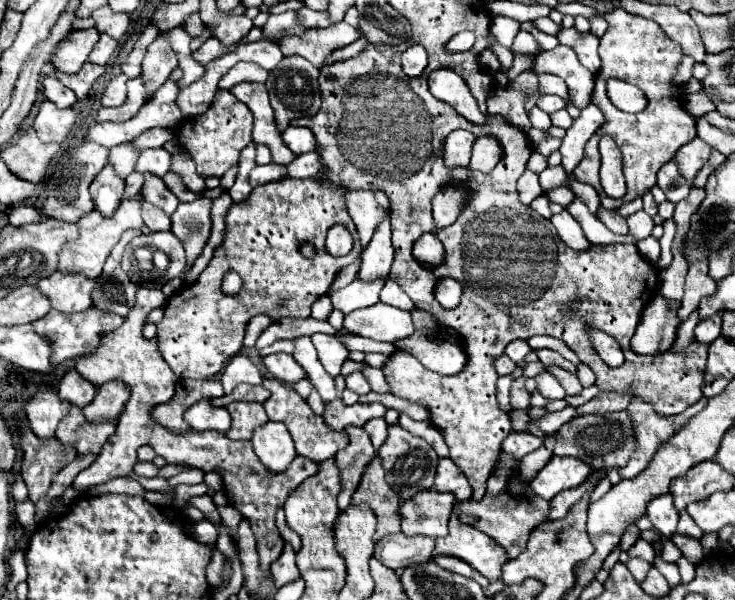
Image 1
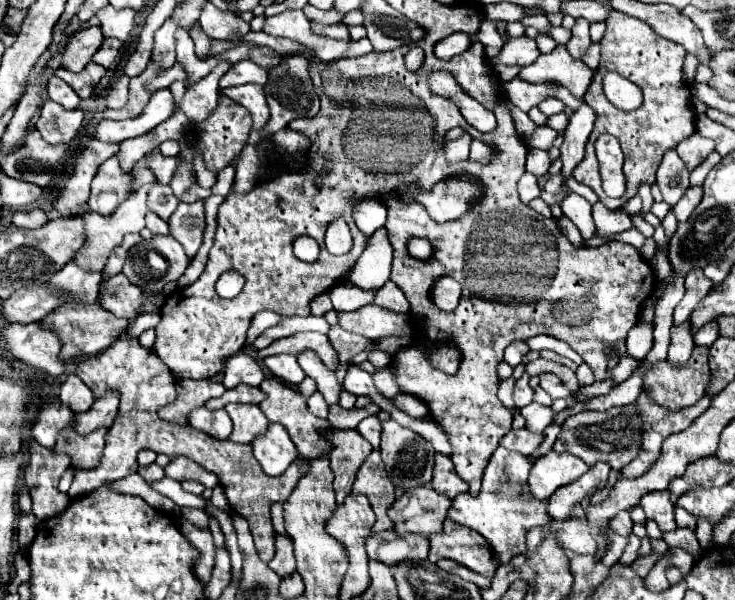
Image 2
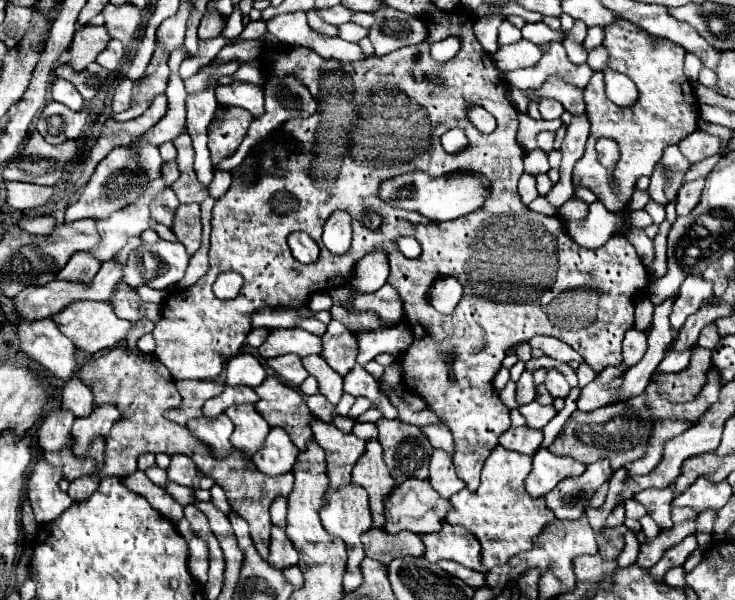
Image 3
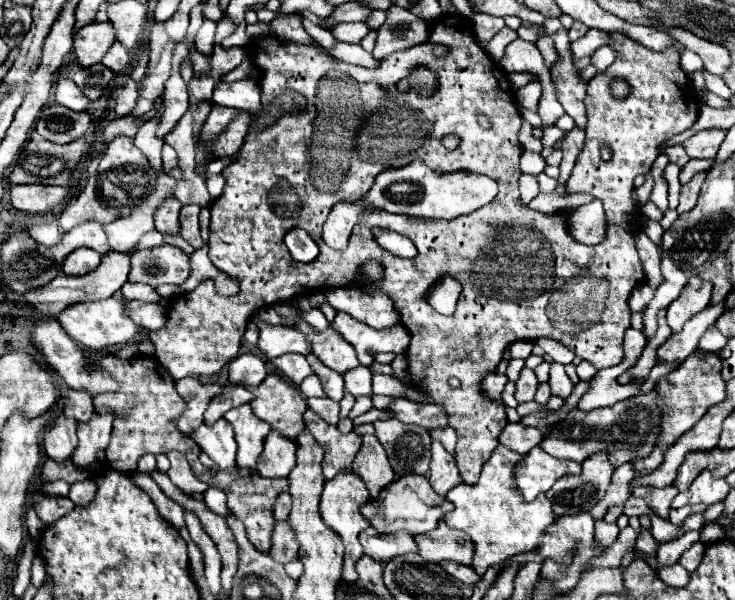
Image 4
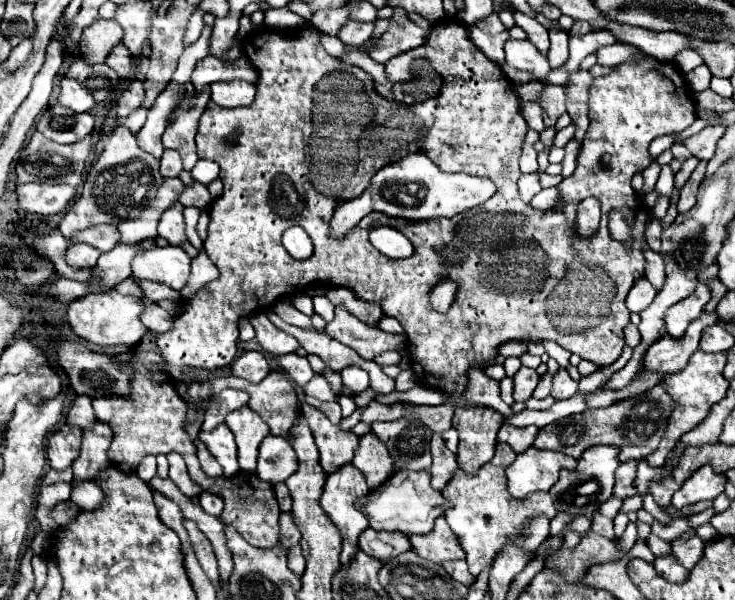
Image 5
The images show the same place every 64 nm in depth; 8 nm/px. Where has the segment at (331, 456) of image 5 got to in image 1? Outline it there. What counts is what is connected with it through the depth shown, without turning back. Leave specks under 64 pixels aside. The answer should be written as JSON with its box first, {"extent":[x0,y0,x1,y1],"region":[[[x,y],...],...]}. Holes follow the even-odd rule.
{"extent":[336,426,376,508],"region":[[[352,426],[346,428],[346,432],[350,436],[350,444],[336,454],[336,466],[342,472],[342,492],[338,496],[338,508],[348,508],[350,498],[362,480],[364,468],[376,458],[376,450],[364,428]]]}

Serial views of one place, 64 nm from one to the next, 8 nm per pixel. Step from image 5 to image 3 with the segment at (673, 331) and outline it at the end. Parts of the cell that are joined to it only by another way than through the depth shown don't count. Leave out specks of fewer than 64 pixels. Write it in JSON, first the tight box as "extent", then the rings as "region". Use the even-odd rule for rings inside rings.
{"extent":[670,274,712,330],"region":[[[700,274],[688,276],[684,284],[680,286],[680,296],[674,302],[674,310],[670,314],[670,322],[674,330],[680,330],[684,326],[684,320],[696,312],[706,296],[712,294],[712,282],[704,280]]]}

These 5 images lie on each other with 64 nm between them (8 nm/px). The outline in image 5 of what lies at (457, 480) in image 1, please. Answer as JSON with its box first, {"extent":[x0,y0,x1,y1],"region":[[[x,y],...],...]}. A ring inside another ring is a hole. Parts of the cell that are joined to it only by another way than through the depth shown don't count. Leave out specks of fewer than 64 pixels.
{"extent":[430,432,456,492],"region":[[[438,432],[432,434],[432,466],[430,466],[430,476],[432,476],[432,488],[442,492],[446,488],[446,484],[456,476],[456,456],[444,446],[444,440],[440,438]]]}

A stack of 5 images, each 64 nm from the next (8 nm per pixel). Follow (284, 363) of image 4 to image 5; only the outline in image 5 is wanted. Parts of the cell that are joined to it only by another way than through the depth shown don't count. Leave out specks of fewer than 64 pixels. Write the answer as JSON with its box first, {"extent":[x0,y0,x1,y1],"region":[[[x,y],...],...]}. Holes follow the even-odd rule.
{"extent":[276,354,314,386],"region":[[[284,354],[280,358],[276,358],[280,368],[298,384],[298,386],[304,386],[308,380],[312,380],[314,372],[312,372],[312,366],[308,362],[308,358],[304,356],[298,356],[298,354]]]}

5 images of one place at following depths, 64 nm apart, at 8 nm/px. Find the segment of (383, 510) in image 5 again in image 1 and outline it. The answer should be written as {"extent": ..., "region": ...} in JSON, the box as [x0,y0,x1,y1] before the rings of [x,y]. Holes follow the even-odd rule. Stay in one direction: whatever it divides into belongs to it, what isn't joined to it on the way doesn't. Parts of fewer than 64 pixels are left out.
{"extent":[400,490,456,536],"region":[[[436,490],[420,492],[420,496],[400,504],[402,532],[406,536],[446,536],[454,504],[456,498],[452,494],[440,494]]]}

